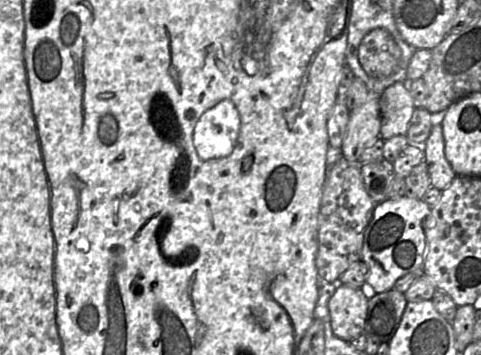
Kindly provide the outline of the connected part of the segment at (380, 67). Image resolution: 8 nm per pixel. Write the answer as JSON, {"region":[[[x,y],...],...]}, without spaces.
{"region":[[[383,28],[367,33],[358,48],[358,60],[365,73],[372,78],[386,78],[399,65],[401,50],[393,36]]]}

